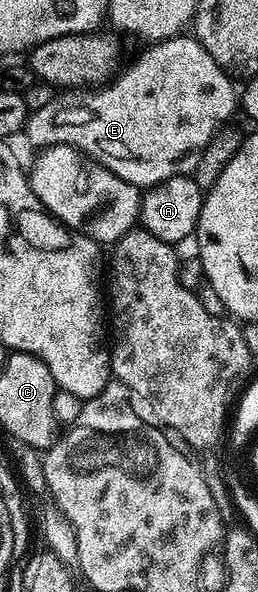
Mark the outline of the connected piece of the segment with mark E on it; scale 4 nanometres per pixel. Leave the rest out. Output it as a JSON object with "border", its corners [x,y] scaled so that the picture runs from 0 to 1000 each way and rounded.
{"border":[[[702,56],[674,61],[671,66],[628,66],[593,71],[512,108],[484,111],[415,144],[391,145],[384,150],[264,150],[244,157],[221,157],[194,171],[194,177],[174,177],[167,184],[120,189],[109,198],[109,213],[101,216],[101,230],[116,240],[140,247],[140,252],[174,248],[221,248],[225,245],[256,245],[287,248],[314,262],[345,270],[376,269],[368,274],[384,280],[426,285],[457,299],[473,299],[473,306],[516,309],[519,314],[570,319],[605,316],[628,306],[667,302],[682,296],[740,297],[760,287],[767,272],[783,265],[783,258],[798,252],[798,245],[814,238],[814,231],[829,231],[837,220],[888,206],[884,201],[911,188],[922,188],[922,147],[911,147],[903,128],[888,127],[845,110],[845,103],[829,103],[829,96],[814,96],[814,90],[798,90],[798,83],[779,76],[771,66],[733,63],[725,57]]]}

